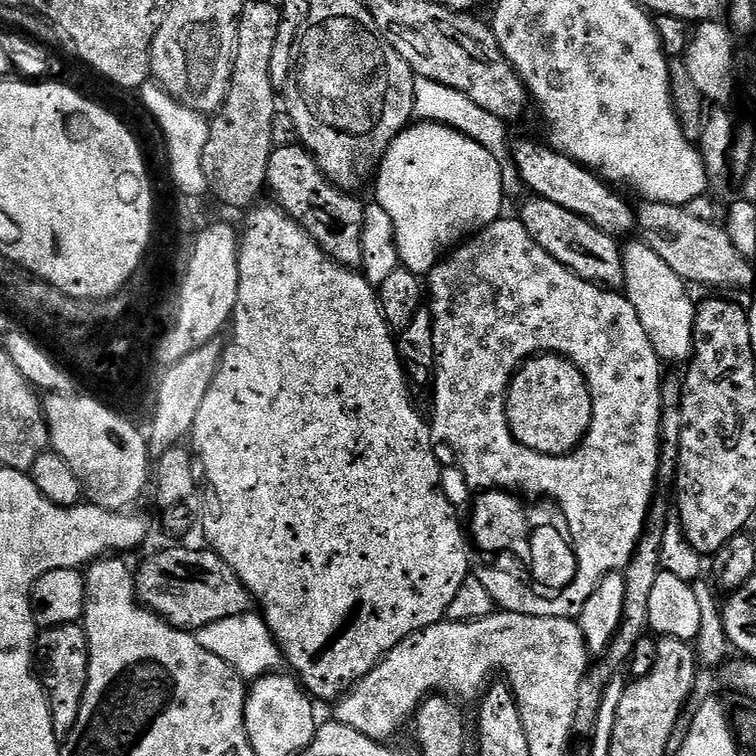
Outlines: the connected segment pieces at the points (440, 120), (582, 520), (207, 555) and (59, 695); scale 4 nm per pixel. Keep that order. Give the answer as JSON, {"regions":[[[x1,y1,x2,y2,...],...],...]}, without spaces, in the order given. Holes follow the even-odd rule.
{"regions":[[[420,78,416,82,416,111,414,116,420,122,450,126,454,130,474,138,474,142,486,146,486,150,490,150,490,154,494,154,494,158,504,169,505,193,512,197,518,195,520,190,522,191,522,181,516,169,516,161,512,159,510,140,508,144,509,125,505,121,499,120,494,114,490,114,490,110,482,110,482,106,478,106,478,102,470,102,470,98,466,98,466,94,462,94,450,86,442,86,442,82]],[[501,218,495,220,488,228,475,233,474,238,461,243,447,258,441,259,436,267,432,269,426,280,426,288,430,293,430,311,434,322,434,346,436,347,436,370,434,373,434,385,436,384,436,397,432,400,432,416,430,415,430,427,433,437,444,444,449,444,456,451,456,460,461,473,470,466,480,466,480,462,494,462,494,458,526,458,536,468,536,484,532,484,532,494,547,493,554,494,556,504,560,505,562,511,567,513,570,521,570,548,576,551,574,561,580,566,579,577,574,583,568,585,564,594,559,594,557,600,549,598,543,605,542,612,548,618,566,618,571,620,579,617,582,606,586,606,586,598,594,594,598,582,611,572,623,573,627,568,634,550,638,546,641,536,644,534,644,526,648,523,648,514,652,510,656,488,658,489,658,477,660,475,660,385,662,383,662,361,657,356,646,330,642,330,642,322,638,322,638,314,634,306,629,302,623,291,613,290,603,284,595,284,578,274,574,274,558,258,554,258,542,246,538,246,530,238,526,226,519,218],[539,353,556,353,576,364,578,370,585,376,589,386,589,392,593,400,593,416,589,424,588,432,584,440,574,452,569,455,551,456,546,453,538,453,519,443,507,420,507,394,511,386,512,377,517,368,529,357]],[[168,548,165,552,156,552,141,566,140,572,138,568,135,577,136,594,140,598,140,603,176,628,199,630,218,622,219,619,246,615,254,608,254,601,242,578,238,578,238,574,234,574,234,570,226,566,224,559,211,550,199,552,196,548]],[[83,623,59,624,43,629,36,637,34,664,40,683,44,685,44,693,48,696,56,735,66,738,78,722,78,710,82,710,82,698,86,694,88,681,88,639]]]}

